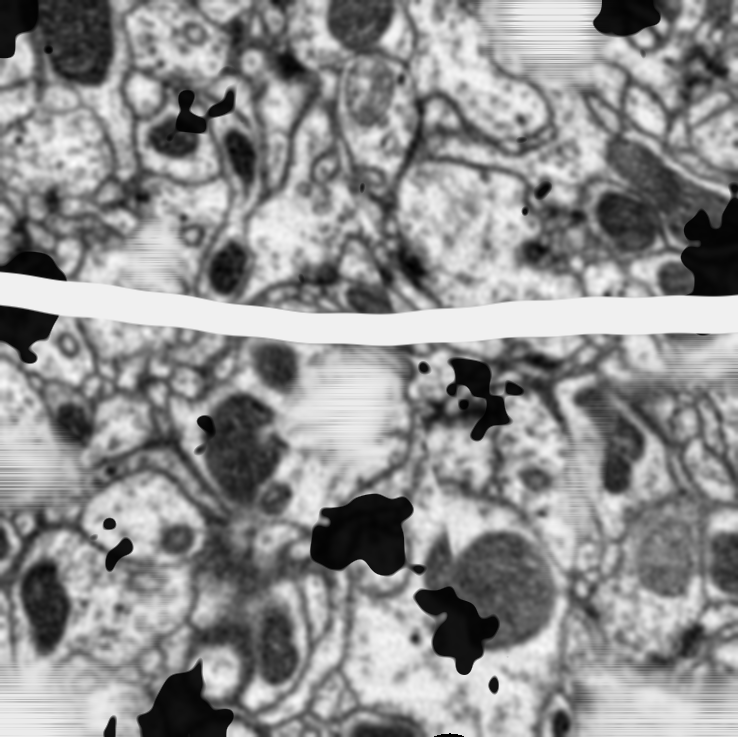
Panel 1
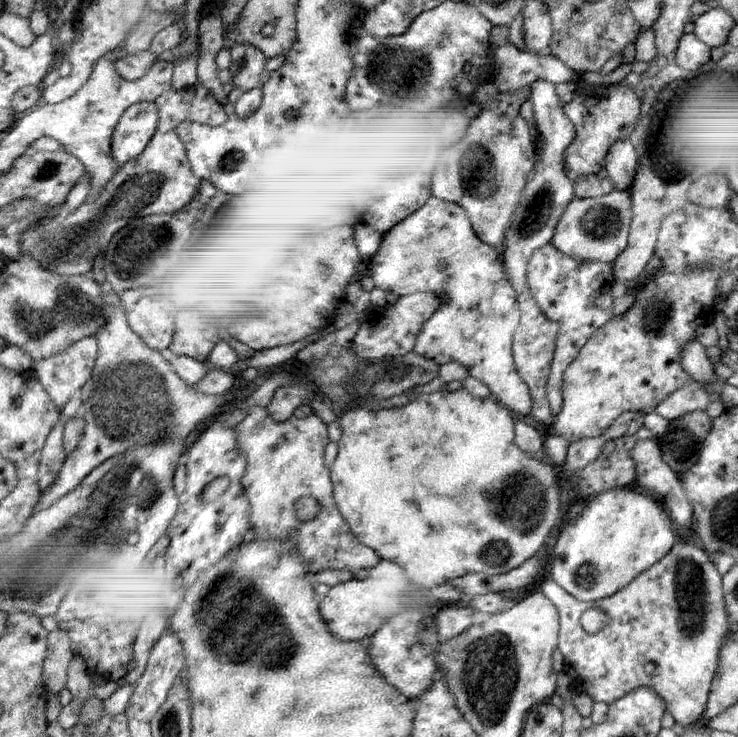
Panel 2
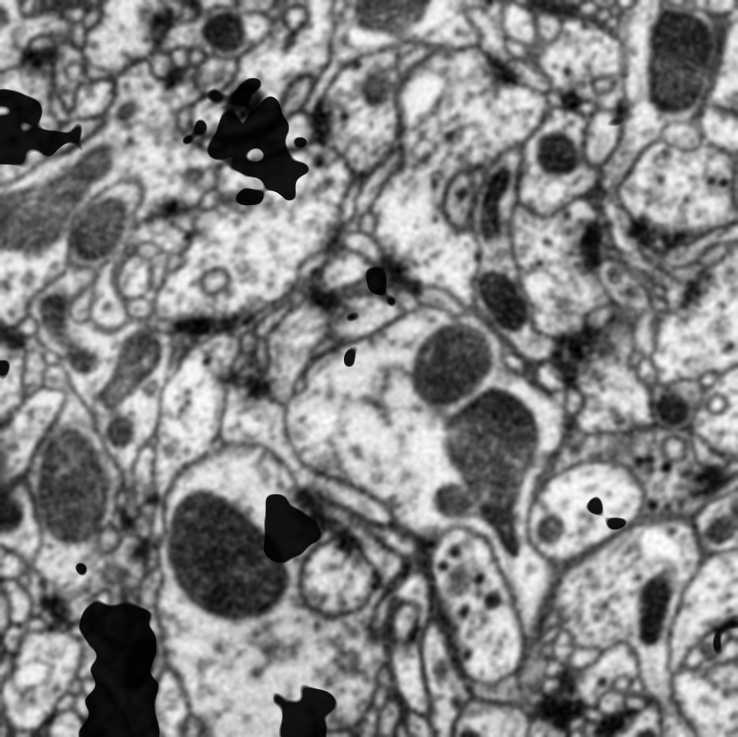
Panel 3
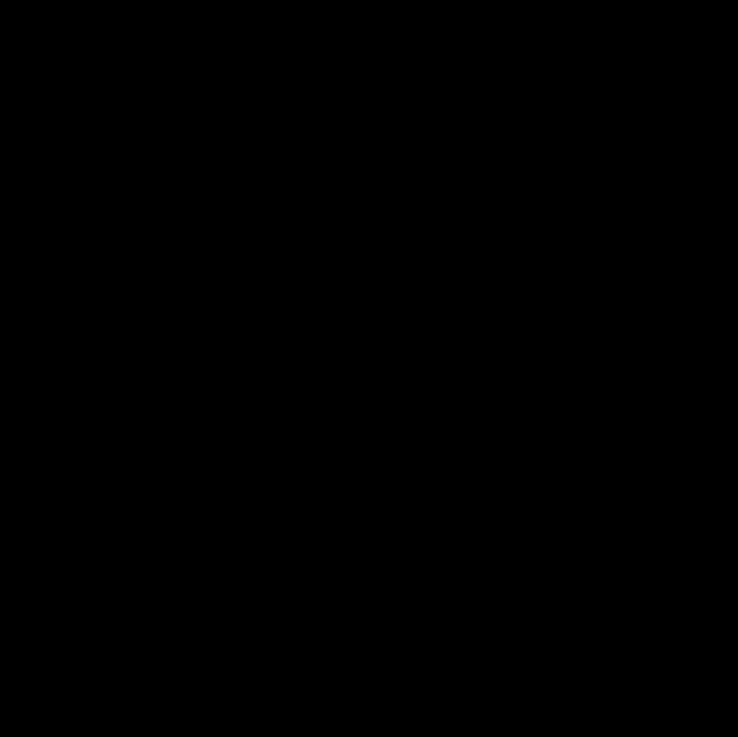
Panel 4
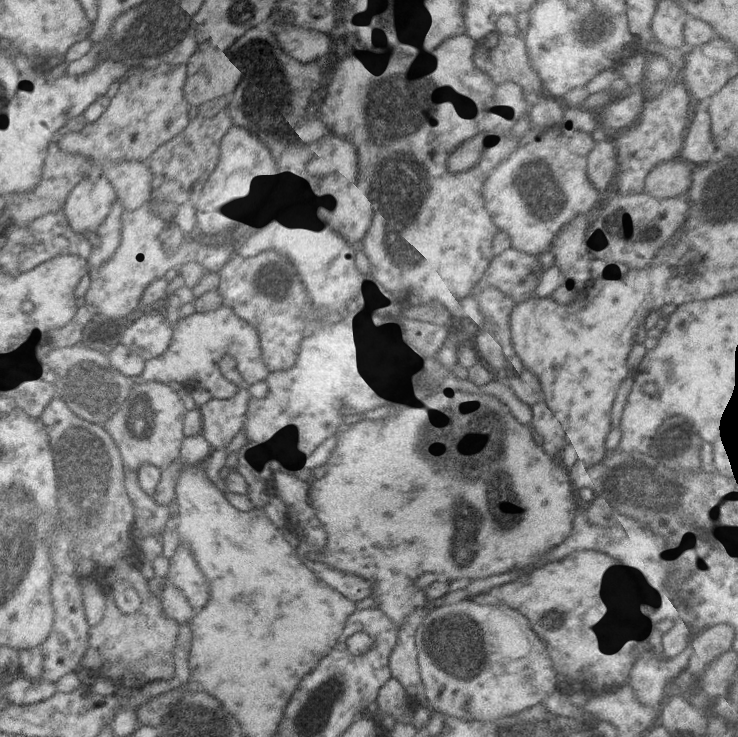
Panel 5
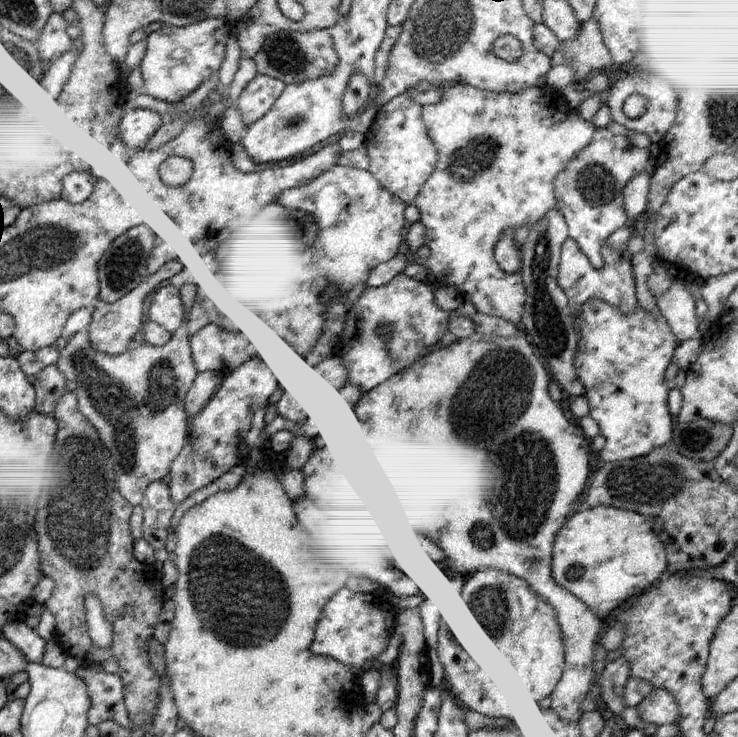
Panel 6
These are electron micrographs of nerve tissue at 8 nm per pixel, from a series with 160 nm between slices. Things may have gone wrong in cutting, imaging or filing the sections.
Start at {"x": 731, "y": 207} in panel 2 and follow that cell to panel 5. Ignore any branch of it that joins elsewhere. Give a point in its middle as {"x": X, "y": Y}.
{"x": 698, "y": 148}

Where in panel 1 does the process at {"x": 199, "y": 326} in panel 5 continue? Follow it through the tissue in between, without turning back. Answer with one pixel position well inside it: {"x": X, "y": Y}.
{"x": 467, "y": 239}

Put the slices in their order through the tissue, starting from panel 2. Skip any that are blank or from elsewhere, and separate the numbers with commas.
2, 1, 3, 6, 5

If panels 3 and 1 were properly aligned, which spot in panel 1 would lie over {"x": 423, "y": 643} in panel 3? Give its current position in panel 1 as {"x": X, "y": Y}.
{"x": 304, "y": 645}

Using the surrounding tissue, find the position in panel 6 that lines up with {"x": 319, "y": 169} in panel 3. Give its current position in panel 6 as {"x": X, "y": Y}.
{"x": 363, "y": 196}

